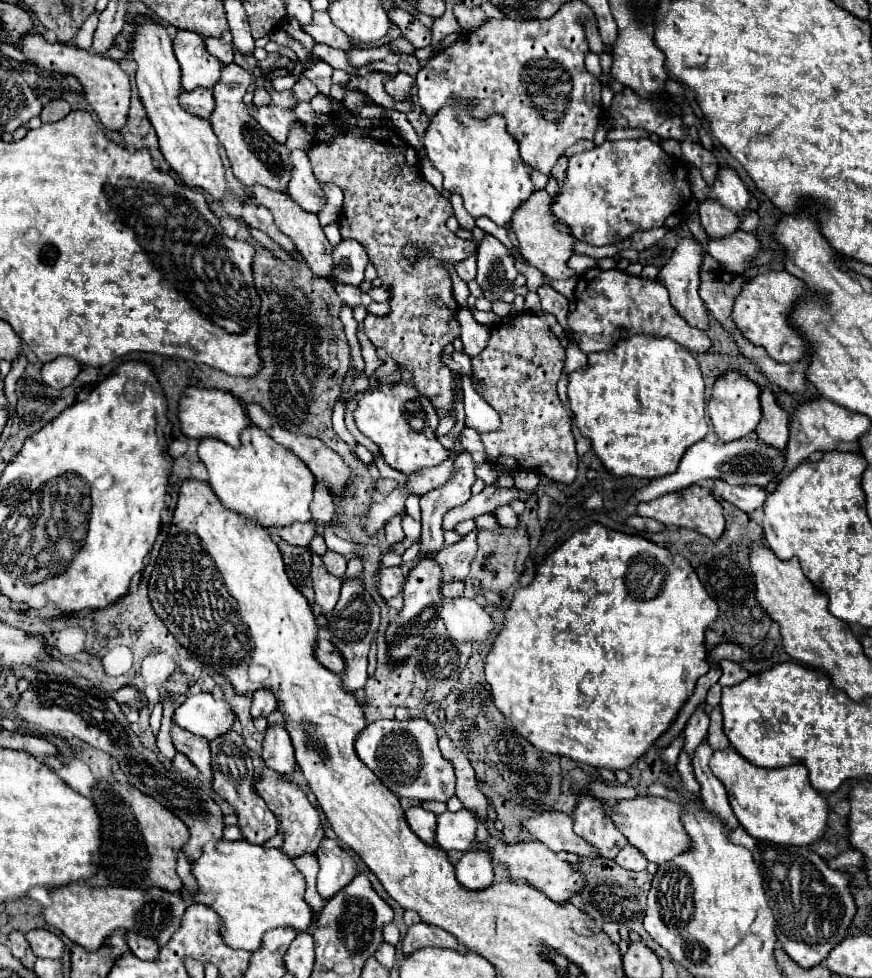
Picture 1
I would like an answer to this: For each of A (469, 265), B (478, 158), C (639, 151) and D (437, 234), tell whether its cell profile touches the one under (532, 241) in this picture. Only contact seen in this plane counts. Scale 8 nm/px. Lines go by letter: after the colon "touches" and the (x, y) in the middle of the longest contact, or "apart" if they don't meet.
A: apart
B: touches (520, 205)
C: touches (569, 229)
D: apart

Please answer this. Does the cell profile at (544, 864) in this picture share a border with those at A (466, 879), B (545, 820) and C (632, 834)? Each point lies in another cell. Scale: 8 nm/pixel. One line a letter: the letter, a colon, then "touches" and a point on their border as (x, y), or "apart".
A: touches (489, 854)
B: touches (547, 846)
C: apart

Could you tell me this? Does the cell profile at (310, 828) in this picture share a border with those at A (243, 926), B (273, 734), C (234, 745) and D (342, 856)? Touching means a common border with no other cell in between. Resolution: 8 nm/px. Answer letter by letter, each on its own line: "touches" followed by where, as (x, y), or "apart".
A: touches (285, 853)
B: touches (276, 771)
C: touches (266, 804)
D: touches (319, 845)

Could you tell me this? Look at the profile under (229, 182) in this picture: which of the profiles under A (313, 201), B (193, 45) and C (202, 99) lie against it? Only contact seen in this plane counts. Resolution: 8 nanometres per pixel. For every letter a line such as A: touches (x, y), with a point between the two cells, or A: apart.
A: apart
B: touches (179, 65)
C: touches (189, 111)

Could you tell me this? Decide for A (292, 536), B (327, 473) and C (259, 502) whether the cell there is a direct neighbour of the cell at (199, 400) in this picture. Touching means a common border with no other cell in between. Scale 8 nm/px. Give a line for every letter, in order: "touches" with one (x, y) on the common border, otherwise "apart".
A: apart
B: touches (246, 413)
C: touches (225, 441)

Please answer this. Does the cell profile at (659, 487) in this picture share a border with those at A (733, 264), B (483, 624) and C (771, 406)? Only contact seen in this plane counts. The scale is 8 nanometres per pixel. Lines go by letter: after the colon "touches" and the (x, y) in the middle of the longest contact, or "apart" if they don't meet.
A: apart
B: apart
C: touches (767, 444)

